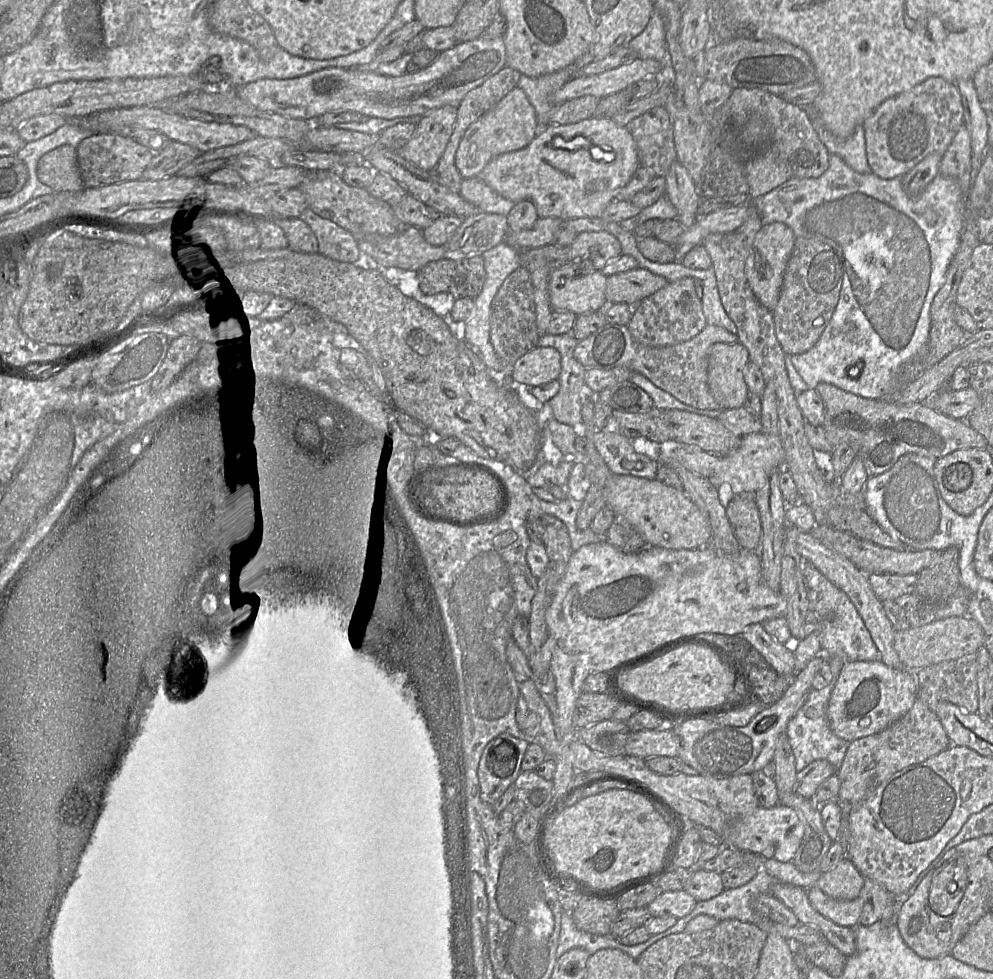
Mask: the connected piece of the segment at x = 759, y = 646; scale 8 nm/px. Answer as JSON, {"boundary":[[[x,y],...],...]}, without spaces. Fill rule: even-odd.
{"boundary":[[[763,623],[747,626],[740,634],[781,676],[794,677],[795,657],[790,645],[776,641],[765,629]]]}

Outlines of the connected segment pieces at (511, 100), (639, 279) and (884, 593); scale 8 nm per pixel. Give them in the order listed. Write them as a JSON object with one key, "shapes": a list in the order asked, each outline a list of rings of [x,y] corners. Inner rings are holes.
{"shapes":[[[[516,86],[467,128],[456,152],[455,165],[463,179],[478,177],[493,158],[523,149],[535,138],[539,130],[535,109],[525,92]]],[[[636,268],[607,277],[605,296],[608,304],[638,305],[655,294],[669,281],[645,268]]],[[[869,574],[869,582],[878,599],[884,602],[907,593],[913,593],[917,582],[917,574]]]]}

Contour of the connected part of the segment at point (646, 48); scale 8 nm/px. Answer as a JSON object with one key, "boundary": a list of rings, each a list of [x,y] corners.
{"boundary":[[[653,11],[645,29],[633,38],[628,46],[638,58],[654,59],[664,64],[665,67],[670,65],[671,56],[667,47],[665,26],[657,11]]]}

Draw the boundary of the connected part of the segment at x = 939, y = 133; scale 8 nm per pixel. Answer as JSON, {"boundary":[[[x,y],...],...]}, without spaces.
{"boundary":[[[942,77],[928,78],[924,82],[913,87],[911,90],[904,92],[898,96],[887,99],[882,104],[880,104],[878,108],[874,111],[874,113],[870,117],[868,117],[863,123],[866,155],[872,173],[874,173],[882,179],[893,179],[896,177],[903,177],[928,155],[939,154],[943,156],[943,154],[950,146],[957,131],[962,125],[964,125],[964,113],[960,93],[953,83],[945,80]]]}

